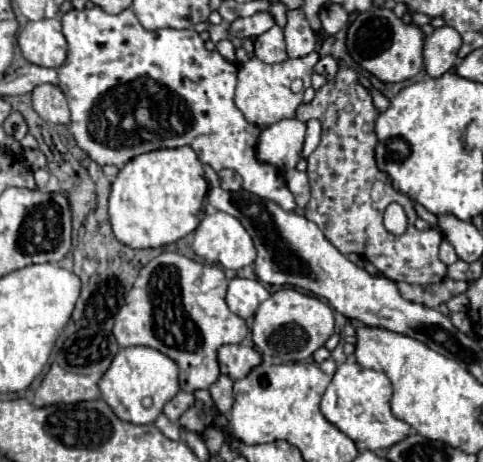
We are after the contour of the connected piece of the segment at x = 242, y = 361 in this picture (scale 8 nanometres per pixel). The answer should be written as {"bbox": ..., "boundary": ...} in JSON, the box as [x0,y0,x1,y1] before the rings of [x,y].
{"bbox":[219,345,261,379],"boundary":[[[223,345],[219,349],[219,367],[223,375],[231,379],[241,379],[249,375],[253,367],[261,363],[261,355],[253,347],[243,345]]]}

